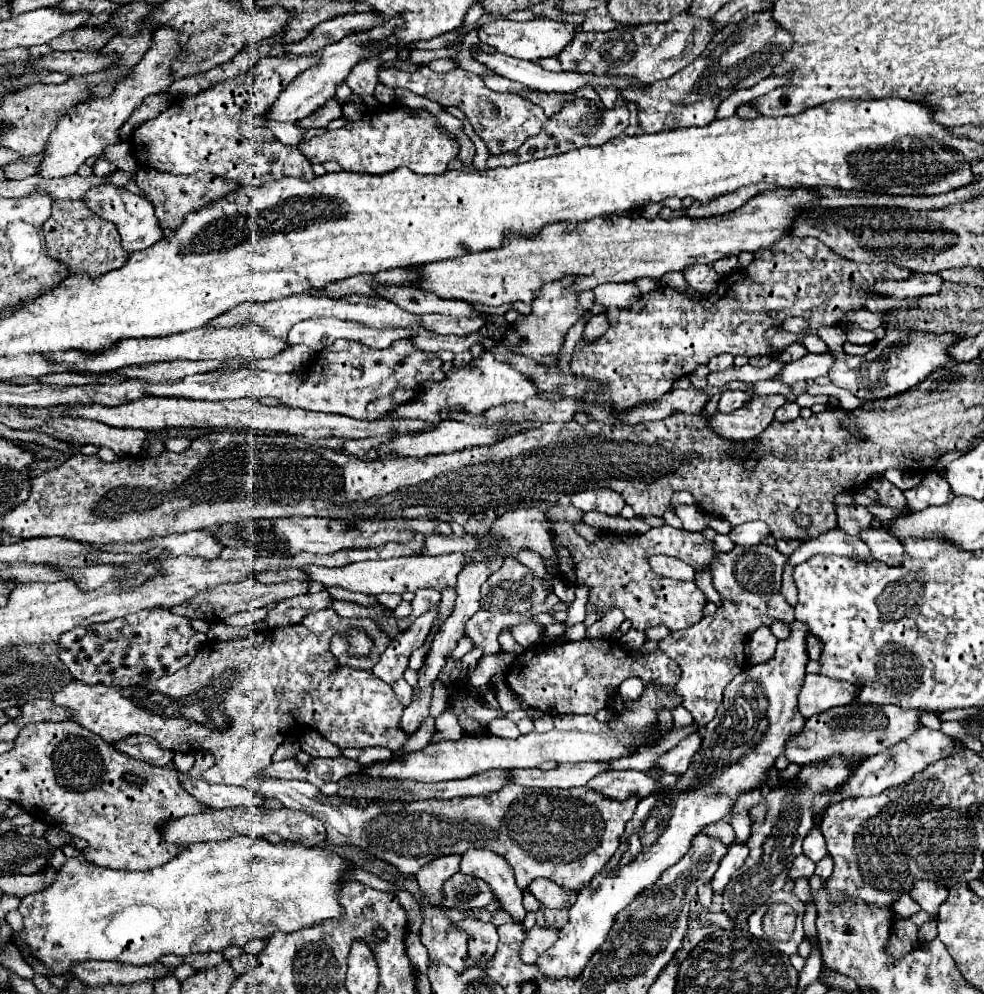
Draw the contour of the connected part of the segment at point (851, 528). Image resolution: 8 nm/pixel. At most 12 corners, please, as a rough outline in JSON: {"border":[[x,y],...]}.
{"border":[[837,507],[837,525],[859,535],[875,521],[865,507]]}

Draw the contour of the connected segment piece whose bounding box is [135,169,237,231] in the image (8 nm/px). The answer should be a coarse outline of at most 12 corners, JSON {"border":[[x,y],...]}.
{"border":[[139,169],[135,183],[159,225],[175,231],[187,213],[237,189],[207,173]]}

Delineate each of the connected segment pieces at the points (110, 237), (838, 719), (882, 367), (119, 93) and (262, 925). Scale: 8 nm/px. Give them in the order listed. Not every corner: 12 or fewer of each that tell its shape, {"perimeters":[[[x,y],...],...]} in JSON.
{"perimeters":[[[83,199],[55,201],[43,223],[67,275],[125,265],[115,223]],[[843,705],[807,719],[785,755],[807,765],[889,751],[923,711]],[[893,329],[829,371],[865,401],[917,387],[963,335]],[[177,31],[153,33],[109,99],[69,109],[49,135],[39,175],[73,175],[119,143],[147,95],[175,81]],[[251,837],[21,899],[49,967],[243,947],[343,915],[355,865]]]}

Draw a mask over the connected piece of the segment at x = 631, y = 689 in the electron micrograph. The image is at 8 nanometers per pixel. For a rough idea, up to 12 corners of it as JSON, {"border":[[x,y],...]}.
{"border":[[638,677],[626,679],[619,686],[623,701],[638,699],[644,684]]}

